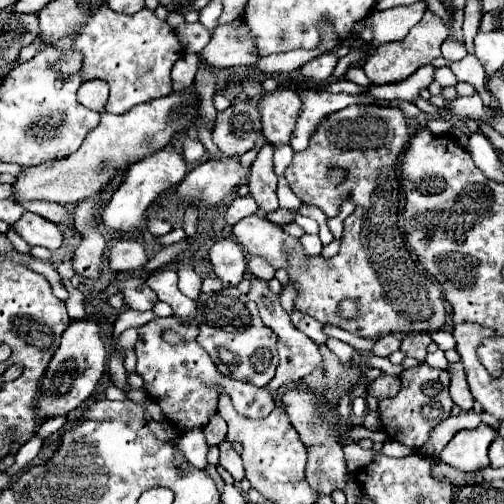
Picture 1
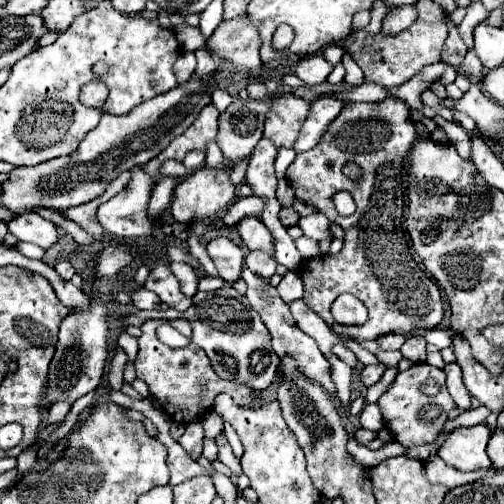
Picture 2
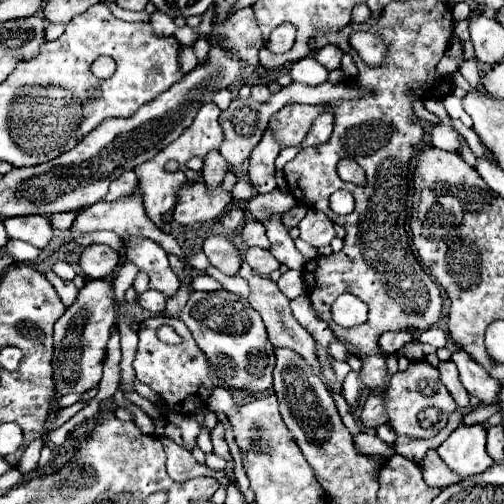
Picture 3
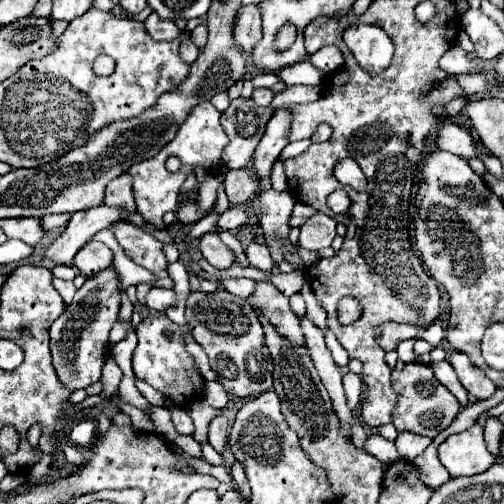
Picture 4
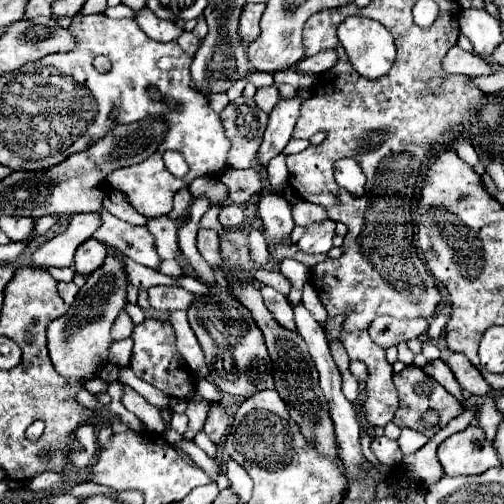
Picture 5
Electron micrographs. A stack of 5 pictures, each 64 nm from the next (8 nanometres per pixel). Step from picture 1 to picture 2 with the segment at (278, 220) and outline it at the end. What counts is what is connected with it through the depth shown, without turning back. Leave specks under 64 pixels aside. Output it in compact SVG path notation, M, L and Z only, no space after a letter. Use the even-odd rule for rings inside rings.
M282 208L280 210L280 222L288 228L288 226L296 226L300 220L300 214L294 208Z

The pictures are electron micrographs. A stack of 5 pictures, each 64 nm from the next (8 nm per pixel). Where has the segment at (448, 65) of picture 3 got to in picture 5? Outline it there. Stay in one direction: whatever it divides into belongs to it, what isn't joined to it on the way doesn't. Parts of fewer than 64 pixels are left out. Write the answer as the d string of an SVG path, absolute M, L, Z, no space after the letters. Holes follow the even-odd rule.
M454 46L450 48L450 52L444 56L444 70L448 74L464 74L464 76L488 76L496 72L494 64L488 64L482 56L472 54L472 52L464 52L462 48Z

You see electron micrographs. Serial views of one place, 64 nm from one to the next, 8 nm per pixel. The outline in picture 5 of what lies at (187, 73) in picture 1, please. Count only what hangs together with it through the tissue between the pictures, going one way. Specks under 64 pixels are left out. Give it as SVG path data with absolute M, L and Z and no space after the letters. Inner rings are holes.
M182 32L180 34L180 38L176 40L178 44L180 44L180 48L184 48L184 52L188 52L190 56L194 56L194 52L196 52L196 48L198 48L198 44L200 44L200 40L192 34L192 32Z

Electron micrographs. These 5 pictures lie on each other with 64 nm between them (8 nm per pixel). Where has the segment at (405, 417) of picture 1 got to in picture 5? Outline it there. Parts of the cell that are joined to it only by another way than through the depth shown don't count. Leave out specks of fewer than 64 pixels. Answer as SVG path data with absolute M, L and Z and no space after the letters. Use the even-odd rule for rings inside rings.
M406 366L400 374L394 374L394 384L396 384L398 396L400 396L400 408L394 416L394 424L400 428L404 428L404 426L412 428L412 430L418 430L430 438L440 428L444 428L450 420L460 416L464 410L462 404L446 388L442 388L428 374L424 374L422 368Z

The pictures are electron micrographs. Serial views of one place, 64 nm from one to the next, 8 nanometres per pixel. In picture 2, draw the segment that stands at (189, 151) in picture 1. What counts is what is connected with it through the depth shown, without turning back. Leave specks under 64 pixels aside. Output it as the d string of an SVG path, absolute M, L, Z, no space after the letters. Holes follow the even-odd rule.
M190 152L188 158L184 158L184 166L190 170L200 170L204 166L204 152Z

